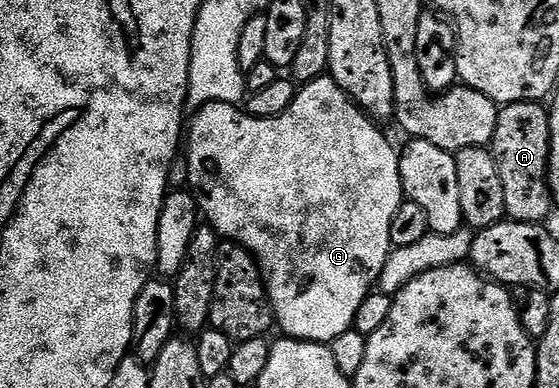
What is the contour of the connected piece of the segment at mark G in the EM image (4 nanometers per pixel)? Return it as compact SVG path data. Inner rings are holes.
M326 74L310 84L300 85L296 89L291 106L283 110L275 118L255 118L240 107L232 104L205 104L196 109L197 116L187 128L187 139L183 144L183 158L189 171L188 191L197 199L197 206L204 223L226 241L241 244L257 259L269 301L273 307L276 327L282 328L286 337L294 340L310 340L313 344L328 345L339 334L350 331L353 327L355 313L363 306L363 298L374 291L380 278L380 271L393 243L391 242L391 218L395 218L395 210L403 203L401 190L401 158L398 149L389 145L389 140L380 132L378 125L370 120L353 99L342 92Z

